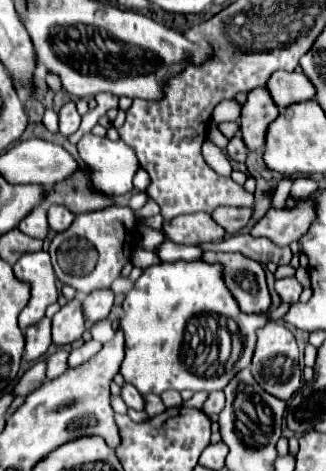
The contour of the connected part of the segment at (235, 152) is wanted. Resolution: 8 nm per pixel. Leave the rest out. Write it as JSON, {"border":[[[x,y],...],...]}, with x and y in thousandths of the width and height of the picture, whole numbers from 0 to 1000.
{"border":[[[721,285],[721,289],[702,297],[696,331],[702,331],[709,340],[752,344],[752,335],[758,335],[758,314],[752,314],[752,306],[745,306],[745,297],[739,297],[739,289],[733,289],[733,285]]]}

